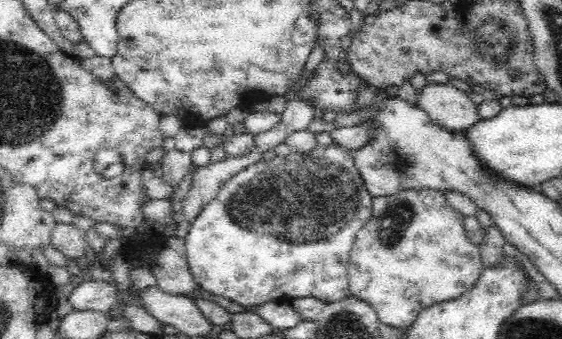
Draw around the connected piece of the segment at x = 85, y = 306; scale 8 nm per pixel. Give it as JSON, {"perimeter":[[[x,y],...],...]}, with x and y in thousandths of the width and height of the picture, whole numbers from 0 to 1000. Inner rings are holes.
{"perimeter":[[[178,826],[141,835],[125,870],[125,900],[133,917],[171,917],[192,923],[205,906],[217,867],[206,838]]]}

